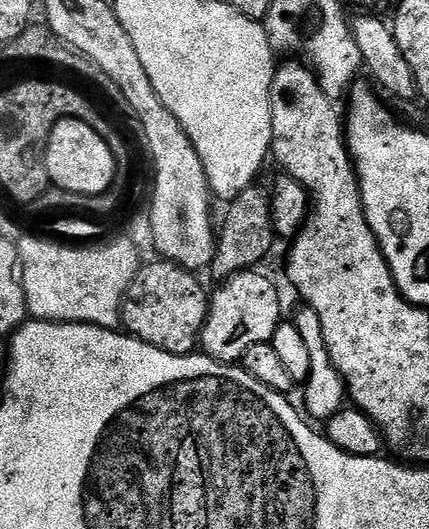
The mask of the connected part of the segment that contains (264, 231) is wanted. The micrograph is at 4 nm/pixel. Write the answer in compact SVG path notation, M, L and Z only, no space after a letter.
M260 185L245 189L237 199L231 200L224 211L224 220L219 220L216 236L216 252L212 255L210 274L216 281L234 277L243 271L251 271L261 266L260 262L272 251L272 203L267 190Z

